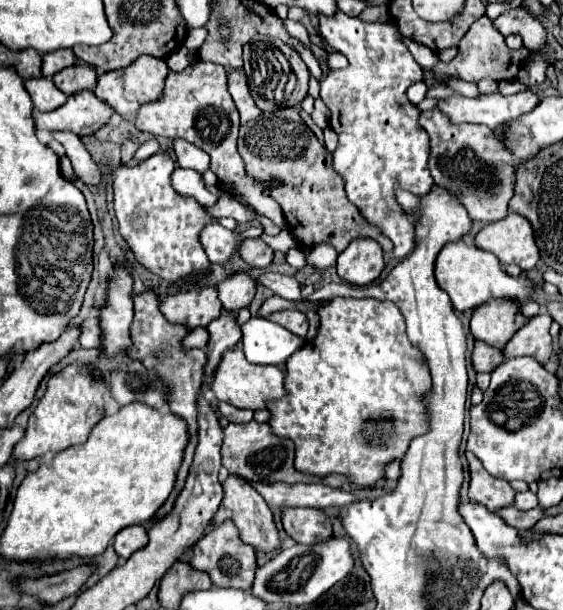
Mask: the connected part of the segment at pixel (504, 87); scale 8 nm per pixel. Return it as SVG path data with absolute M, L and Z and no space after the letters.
M503 80L503 82L499 82L499 92L501 94L517 94L517 92L521 92L525 88L527 86L521 84L519 80Z

